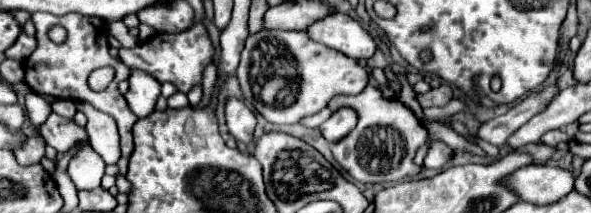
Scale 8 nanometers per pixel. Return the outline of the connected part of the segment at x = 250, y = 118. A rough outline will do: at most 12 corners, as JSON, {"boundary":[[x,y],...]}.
{"boundary":[[238,99],[226,101],[230,135],[248,145],[256,115]]}

